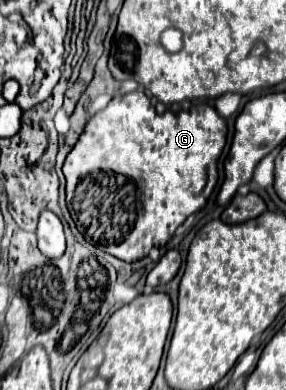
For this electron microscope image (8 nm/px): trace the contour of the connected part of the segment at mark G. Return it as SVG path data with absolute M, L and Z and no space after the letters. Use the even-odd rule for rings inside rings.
M147 94L115 96L105 110L87 122L63 164L67 206L79 232L93 246L125 262L137 262L145 258L151 248L165 246L177 226L205 204L203 188L207 184L207 168L219 160L225 148L225 136L225 118L221 118L211 104L157 106Z

